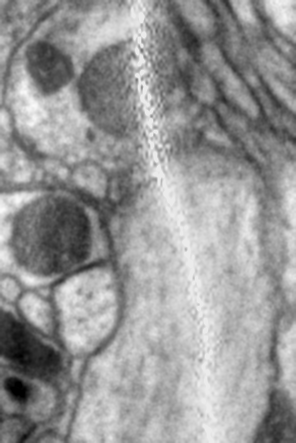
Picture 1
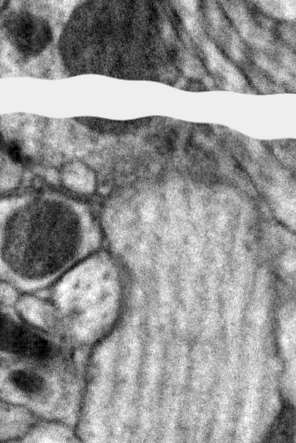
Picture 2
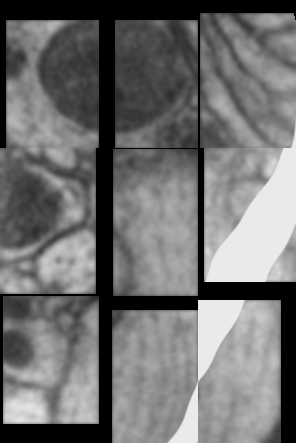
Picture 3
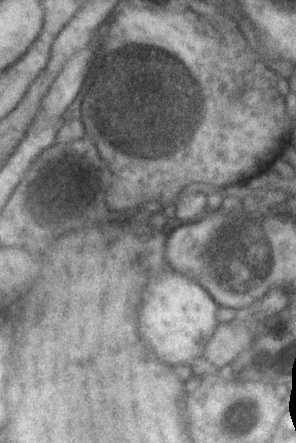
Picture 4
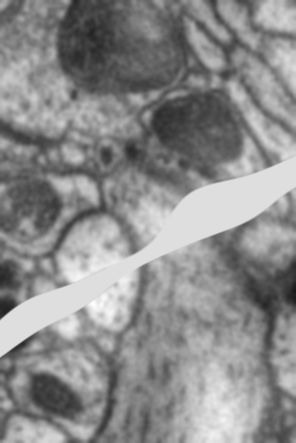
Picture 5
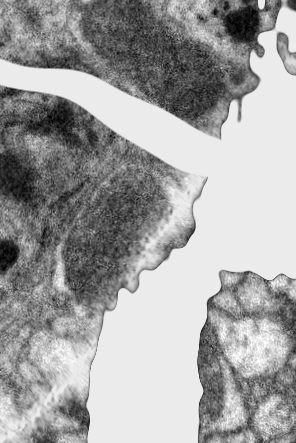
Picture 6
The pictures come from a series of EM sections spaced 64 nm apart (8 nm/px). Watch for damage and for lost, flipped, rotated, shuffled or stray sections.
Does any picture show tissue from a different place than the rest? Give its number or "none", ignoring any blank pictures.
6

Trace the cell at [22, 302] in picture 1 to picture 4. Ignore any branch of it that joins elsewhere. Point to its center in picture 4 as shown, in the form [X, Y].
[230, 340]

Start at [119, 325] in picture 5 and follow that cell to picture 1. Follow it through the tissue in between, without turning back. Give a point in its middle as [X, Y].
[86, 304]

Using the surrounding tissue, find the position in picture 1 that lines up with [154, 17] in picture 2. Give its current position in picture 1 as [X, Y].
[171, 45]

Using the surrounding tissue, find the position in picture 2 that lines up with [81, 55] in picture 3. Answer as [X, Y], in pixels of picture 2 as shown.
[100, 23]

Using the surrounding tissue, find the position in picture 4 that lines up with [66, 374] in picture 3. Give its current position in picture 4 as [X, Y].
[194, 442]

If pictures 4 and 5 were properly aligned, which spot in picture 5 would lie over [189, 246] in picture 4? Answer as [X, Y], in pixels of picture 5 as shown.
[76, 194]

